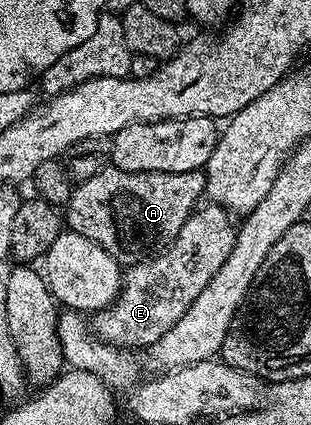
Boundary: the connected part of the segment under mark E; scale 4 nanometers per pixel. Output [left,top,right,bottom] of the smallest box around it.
[92,206,237,348]

